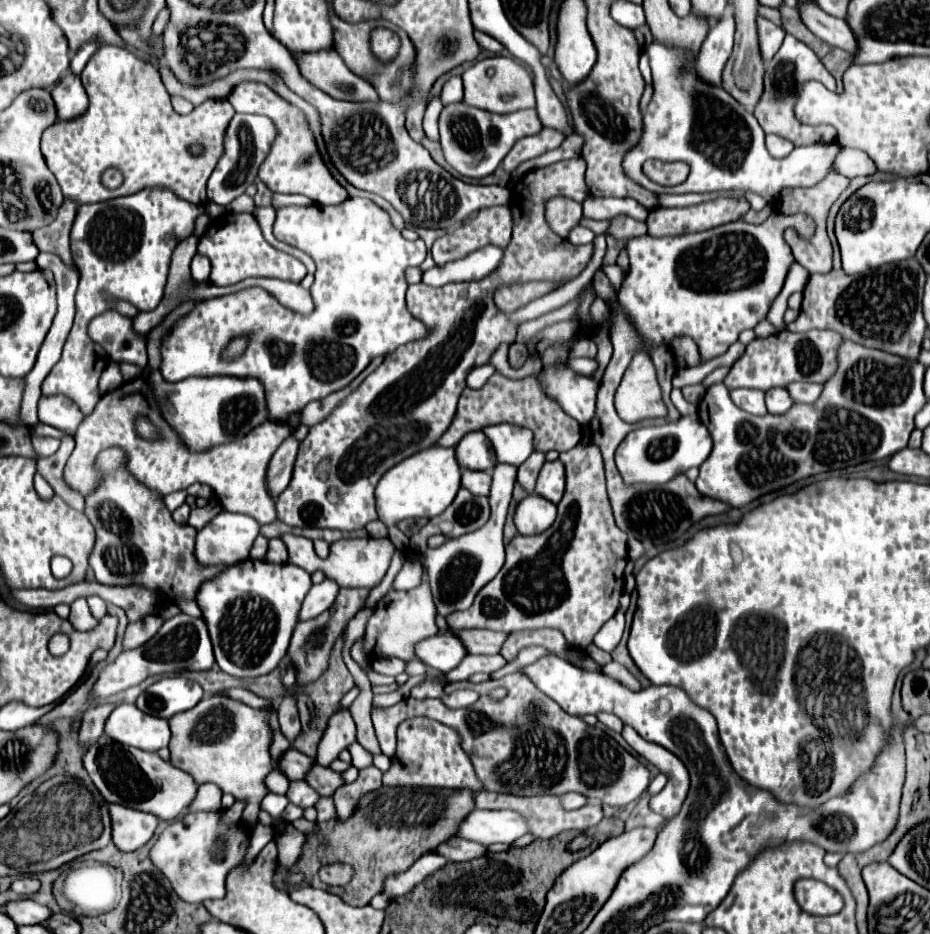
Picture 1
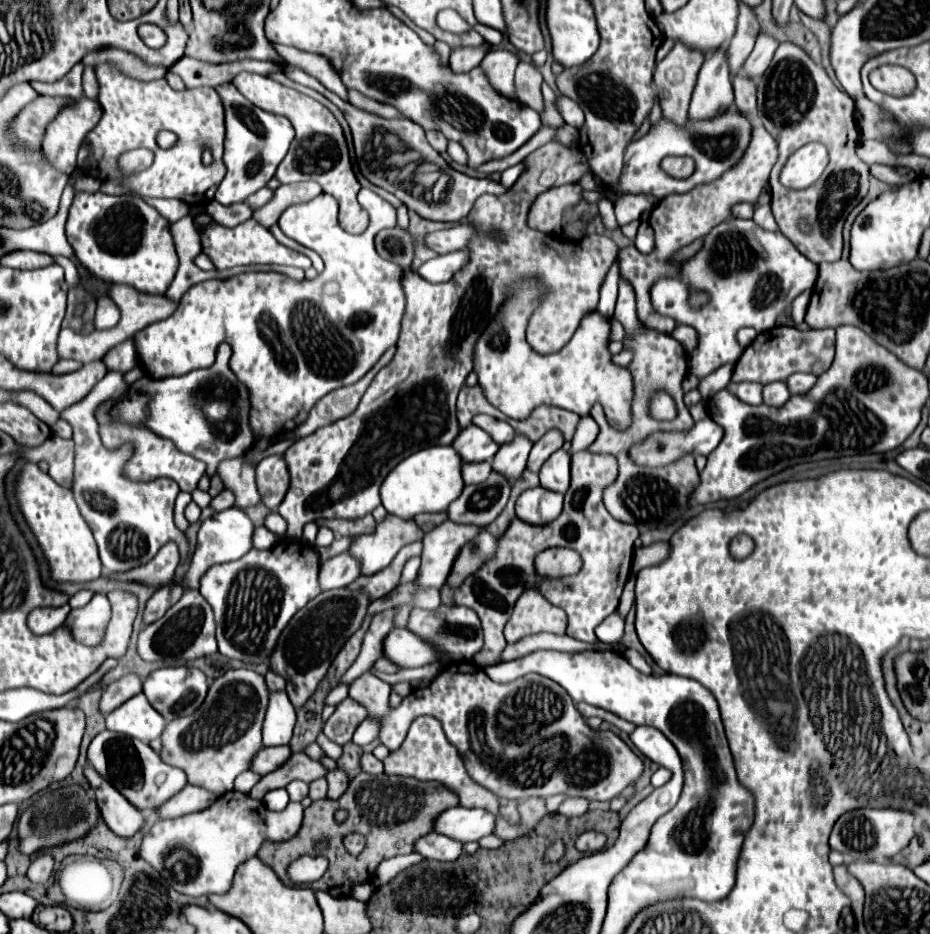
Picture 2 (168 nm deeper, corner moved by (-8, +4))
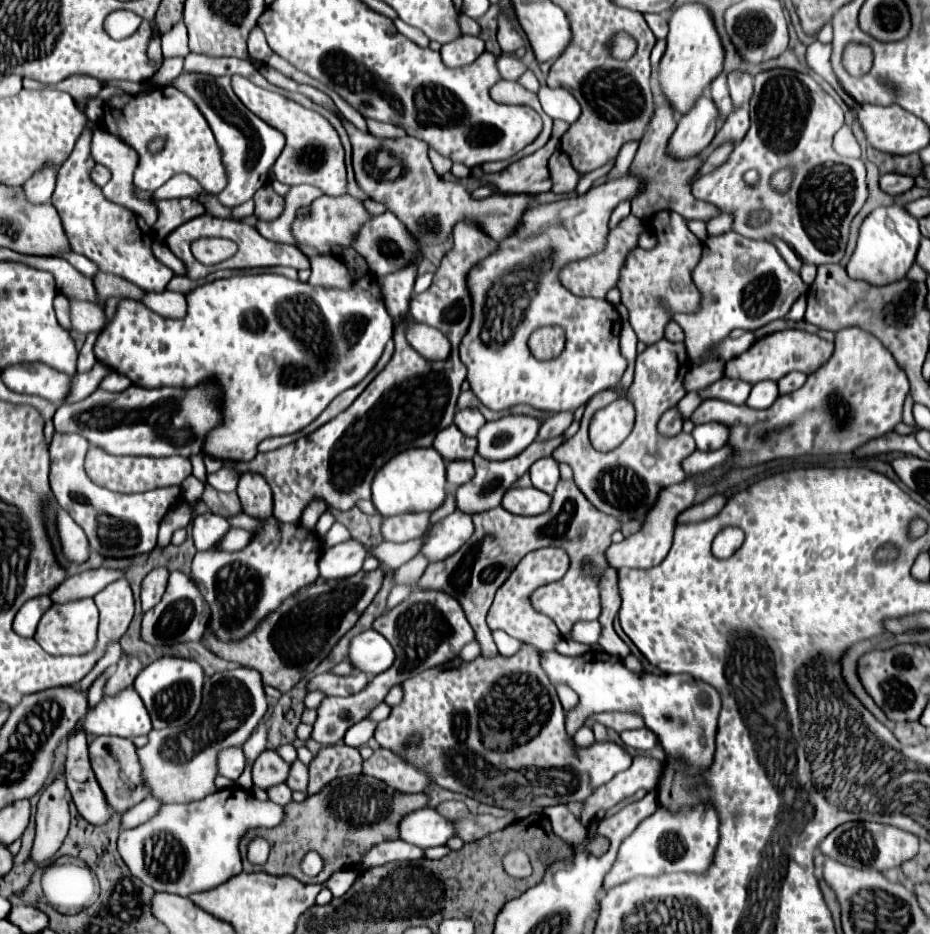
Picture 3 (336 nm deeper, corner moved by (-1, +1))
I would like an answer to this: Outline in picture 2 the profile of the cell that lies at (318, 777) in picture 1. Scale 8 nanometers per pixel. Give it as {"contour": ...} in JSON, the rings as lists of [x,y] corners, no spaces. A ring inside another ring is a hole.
{"contour":[[[292,753],[292,757],[280,765],[280,769],[264,775],[256,787],[252,787],[250,797],[254,799],[262,799],[268,791],[278,789],[278,787],[286,787],[290,781],[300,779],[300,781],[314,781],[318,777],[326,775],[326,767],[322,767],[318,761],[310,759],[306,753]]]}

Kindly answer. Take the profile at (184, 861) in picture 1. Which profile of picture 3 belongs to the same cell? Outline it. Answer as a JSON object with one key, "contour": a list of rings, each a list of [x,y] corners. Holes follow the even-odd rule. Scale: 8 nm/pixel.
{"contour":[[[233,786],[209,794],[205,800],[165,804],[153,820],[123,830],[117,848],[133,876],[149,884],[155,892],[191,896],[195,892],[217,888],[237,876],[241,872],[241,838],[255,828],[275,828],[283,818],[283,806],[261,802],[249,790]]]}

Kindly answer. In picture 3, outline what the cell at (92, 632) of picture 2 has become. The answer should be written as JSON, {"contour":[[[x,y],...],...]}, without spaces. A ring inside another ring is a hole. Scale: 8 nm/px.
{"contour":[[[93,598],[77,600],[73,604],[53,604],[49,612],[41,618],[41,624],[37,628],[35,640],[41,644],[41,648],[53,656],[57,654],[87,654],[97,644],[97,626],[99,626],[99,610],[93,602]]]}

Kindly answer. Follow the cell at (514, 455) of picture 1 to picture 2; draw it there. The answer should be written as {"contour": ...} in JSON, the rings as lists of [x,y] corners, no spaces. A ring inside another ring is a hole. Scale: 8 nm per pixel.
{"contour":[[[478,415],[476,419],[472,419],[472,423],[480,429],[484,429],[496,443],[510,441],[516,435],[516,431],[506,421],[498,421],[498,419],[488,417],[488,415]]]}

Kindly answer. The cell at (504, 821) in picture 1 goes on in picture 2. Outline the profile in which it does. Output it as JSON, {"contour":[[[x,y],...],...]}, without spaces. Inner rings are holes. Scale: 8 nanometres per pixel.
{"contour":[[[452,807],[436,817],[436,825],[432,825],[434,833],[452,837],[454,841],[478,841],[484,835],[490,835],[494,829],[494,815],[486,809],[466,809]]]}

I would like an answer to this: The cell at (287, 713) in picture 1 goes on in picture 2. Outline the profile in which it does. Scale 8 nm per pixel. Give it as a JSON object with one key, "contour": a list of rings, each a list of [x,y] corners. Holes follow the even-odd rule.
{"contour":[[[410,543],[392,559],[392,563],[374,575],[360,575],[352,585],[344,589],[330,589],[318,593],[304,609],[300,609],[292,621],[288,623],[288,629],[280,633],[280,641],[276,643],[276,649],[272,651],[270,671],[278,673],[280,677],[286,677],[286,693],[294,707],[302,707],[306,699],[316,691],[318,683],[326,675],[330,661],[336,657],[336,653],[342,649],[344,641],[352,633],[358,631],[362,625],[368,605],[384,595],[388,595],[398,583],[402,575],[402,567],[410,557],[418,557],[422,553],[422,543]]]}

